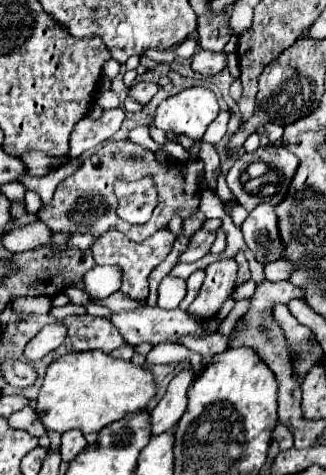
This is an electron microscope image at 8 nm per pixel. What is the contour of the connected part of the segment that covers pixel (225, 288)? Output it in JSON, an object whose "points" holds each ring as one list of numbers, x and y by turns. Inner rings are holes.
{"points":[[217,261,205,269,205,281,197,299,189,305,191,315,217,315,235,289,237,263,235,261]]}

